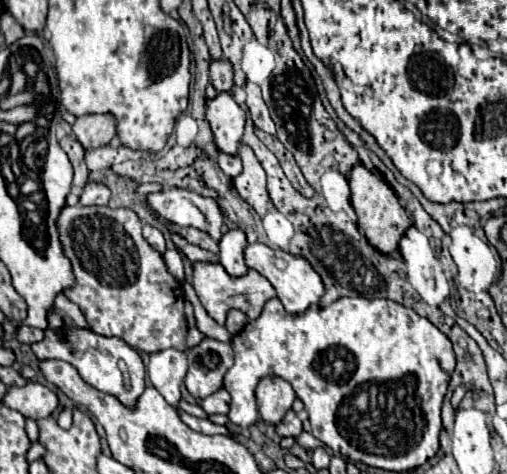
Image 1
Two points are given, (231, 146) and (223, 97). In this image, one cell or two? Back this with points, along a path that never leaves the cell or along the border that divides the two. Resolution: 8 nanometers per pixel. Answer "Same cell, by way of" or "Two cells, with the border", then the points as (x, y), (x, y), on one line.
Same cell, by way of (226, 122)

